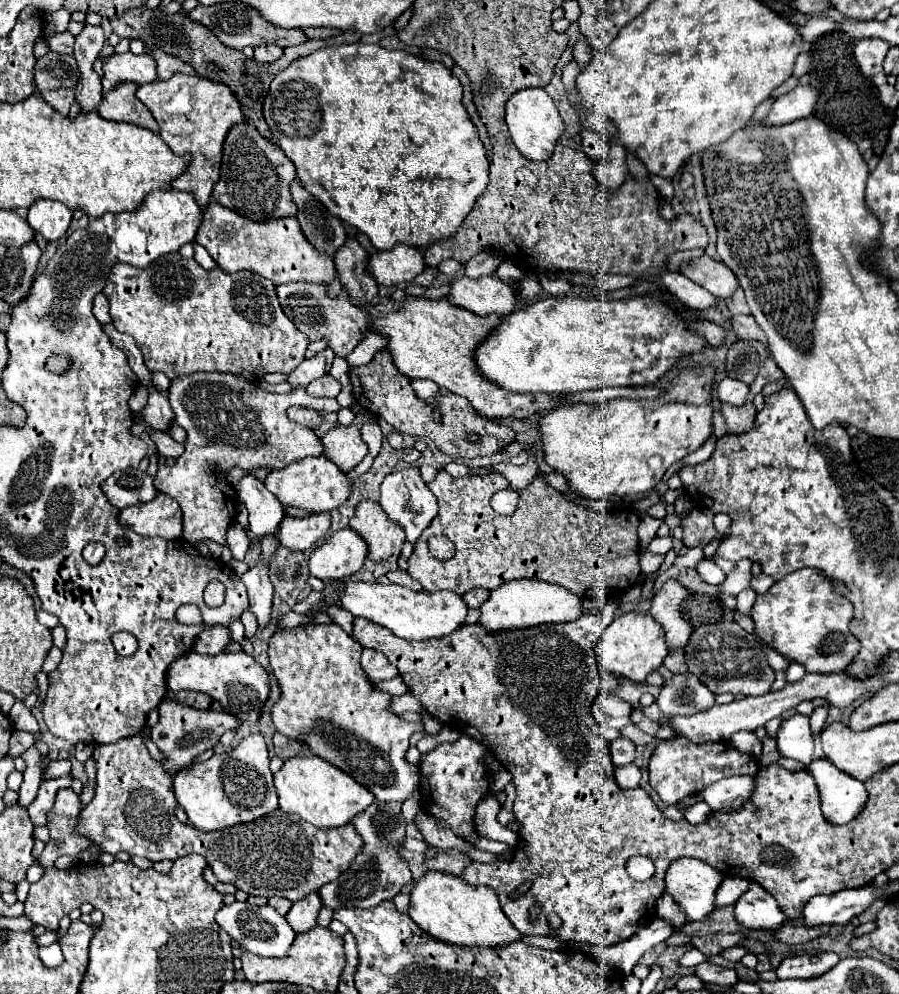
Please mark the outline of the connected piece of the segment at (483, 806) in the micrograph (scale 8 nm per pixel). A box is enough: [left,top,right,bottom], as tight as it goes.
[474,795,516,845]

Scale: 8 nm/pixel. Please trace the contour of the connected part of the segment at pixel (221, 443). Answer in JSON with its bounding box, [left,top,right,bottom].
[154,373,324,545]

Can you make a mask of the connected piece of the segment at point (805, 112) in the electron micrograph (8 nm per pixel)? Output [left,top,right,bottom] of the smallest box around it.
[760,85,818,127]

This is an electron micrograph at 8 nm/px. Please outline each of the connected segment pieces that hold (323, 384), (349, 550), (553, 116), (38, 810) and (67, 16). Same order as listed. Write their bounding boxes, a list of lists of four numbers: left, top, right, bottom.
[[306,375,342,397],[308,529,368,581],[506,87,564,161],[28,775,74,825],[51,8,71,34]]

